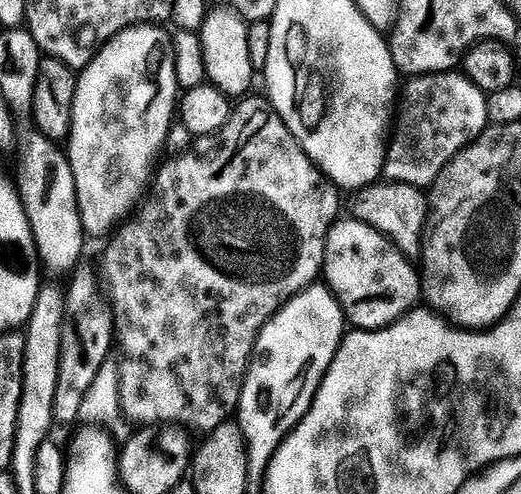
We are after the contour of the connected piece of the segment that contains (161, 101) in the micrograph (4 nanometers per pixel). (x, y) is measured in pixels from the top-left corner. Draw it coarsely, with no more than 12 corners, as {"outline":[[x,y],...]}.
{"outline":[[132,26],[80,71],[82,228],[142,205],[178,106],[173,34]]}

